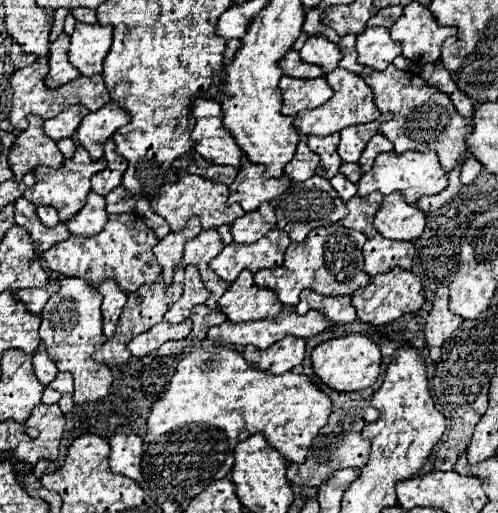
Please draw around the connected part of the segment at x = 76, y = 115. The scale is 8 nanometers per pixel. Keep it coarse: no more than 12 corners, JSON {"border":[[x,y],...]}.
{"border":[[78,104],[44,122],[54,140],[72,138],[88,110]]}

